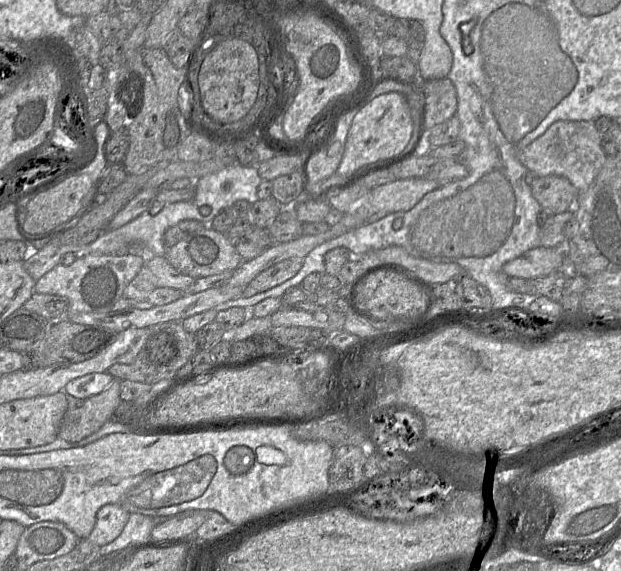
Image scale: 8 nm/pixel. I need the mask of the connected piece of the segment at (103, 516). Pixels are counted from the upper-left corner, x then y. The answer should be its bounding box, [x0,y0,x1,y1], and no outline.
[87,505,129,547]

